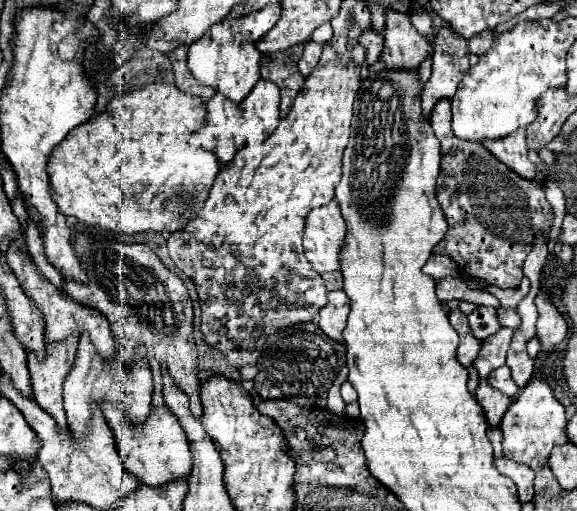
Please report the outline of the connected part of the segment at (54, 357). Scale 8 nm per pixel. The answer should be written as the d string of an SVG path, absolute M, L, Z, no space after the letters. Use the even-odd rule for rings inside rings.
M70 338L70 340L58 342L58 344L48 344L46 346L48 356L44 360L36 358L34 354L28 354L28 370L30 370L30 378L32 378L34 398L36 398L38 406L56 420L58 430L66 430L66 414L64 414L64 406L62 406L62 386L64 386L66 376L74 368L76 346L78 346L78 338Z

